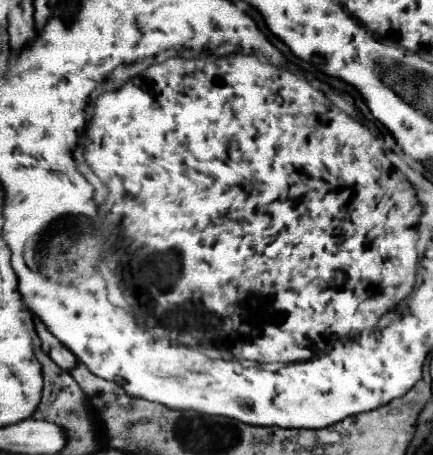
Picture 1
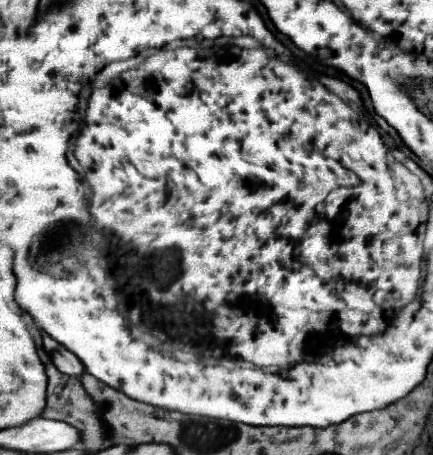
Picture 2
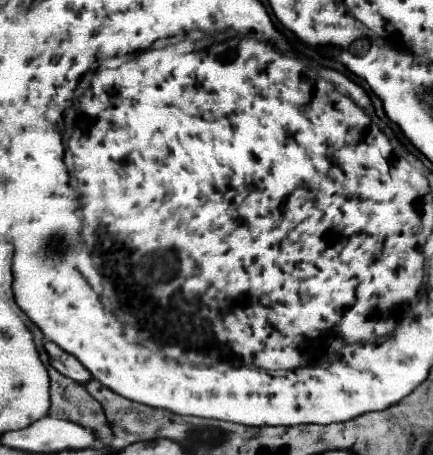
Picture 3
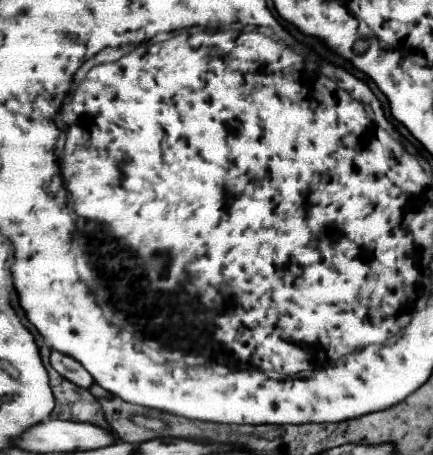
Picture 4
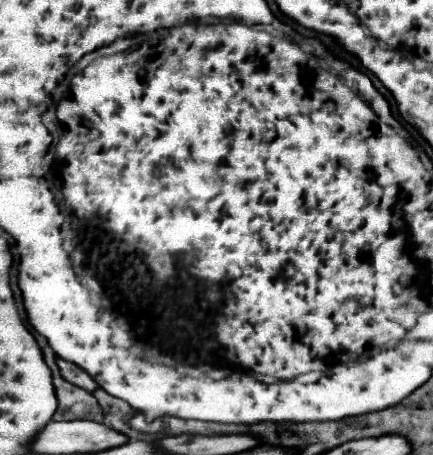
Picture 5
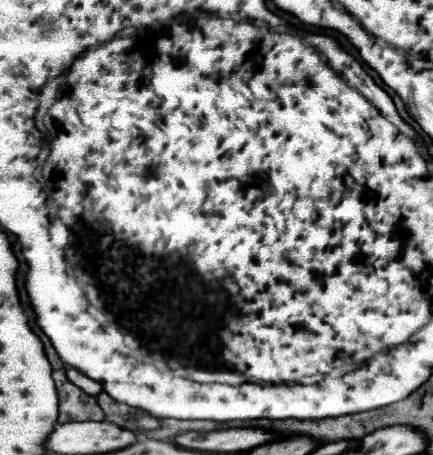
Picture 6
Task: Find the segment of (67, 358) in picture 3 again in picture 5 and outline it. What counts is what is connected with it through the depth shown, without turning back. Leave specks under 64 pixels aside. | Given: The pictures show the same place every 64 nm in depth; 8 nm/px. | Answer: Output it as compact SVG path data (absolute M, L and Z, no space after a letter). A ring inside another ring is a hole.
M56 356L56 364L58 364L64 380L68 380L68 382L72 382L72 384L88 390L88 392L94 392L98 388L98 384L92 380L92 376L88 372L84 372L80 366L76 366L64 358L58 358L58 356Z

